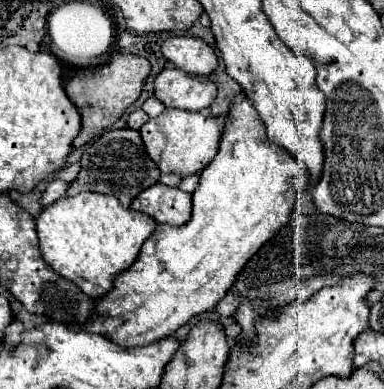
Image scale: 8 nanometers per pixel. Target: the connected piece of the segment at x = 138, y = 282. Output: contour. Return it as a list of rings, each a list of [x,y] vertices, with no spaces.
[[[243,97],[241,103],[231,105],[219,153],[201,171],[199,181],[201,183],[193,193],[191,221],[181,227],[157,225],[155,233],[145,241],[137,261],[127,271],[119,273],[113,279],[111,291],[97,301],[95,313],[99,317],[81,325],[83,331],[105,335],[123,347],[137,347],[169,337],[191,317],[211,311],[225,297],[231,283],[235,283],[235,277],[247,259],[251,259],[259,247],[263,247],[271,237],[275,237],[275,233],[279,233],[281,227],[289,223],[295,201],[307,189],[309,177],[307,171],[295,163],[295,157],[289,155],[289,151],[267,139],[257,111],[251,101]]]

